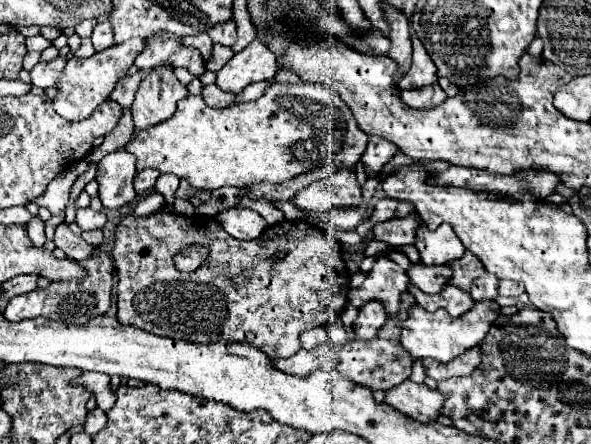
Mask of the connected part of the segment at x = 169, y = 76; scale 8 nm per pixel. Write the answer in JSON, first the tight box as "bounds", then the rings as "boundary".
{"bounds":[131,68,187,132],"boundary":[[[155,68],[139,84],[135,102],[131,106],[135,132],[147,130],[163,120],[169,120],[177,110],[177,102],[185,96],[187,88],[175,78],[173,68]]]}

